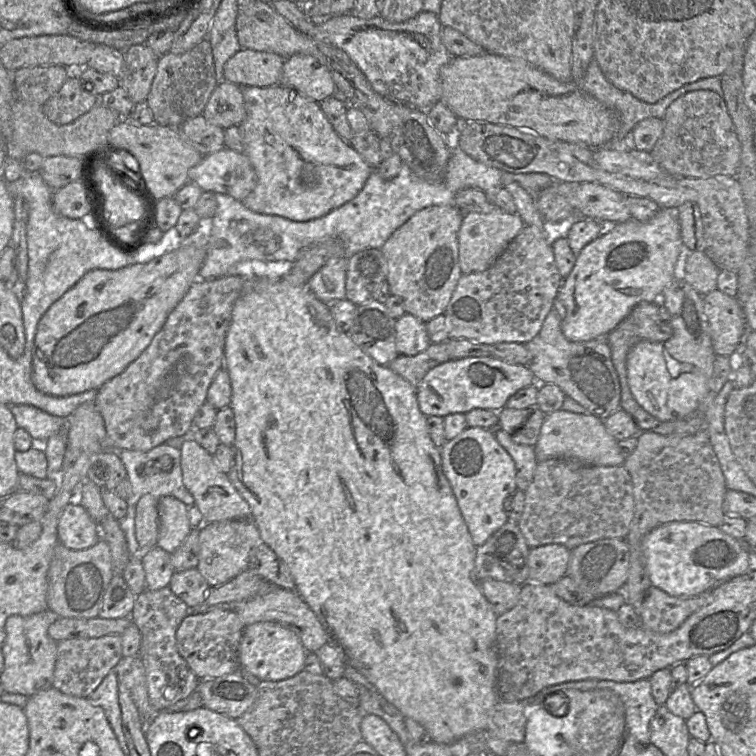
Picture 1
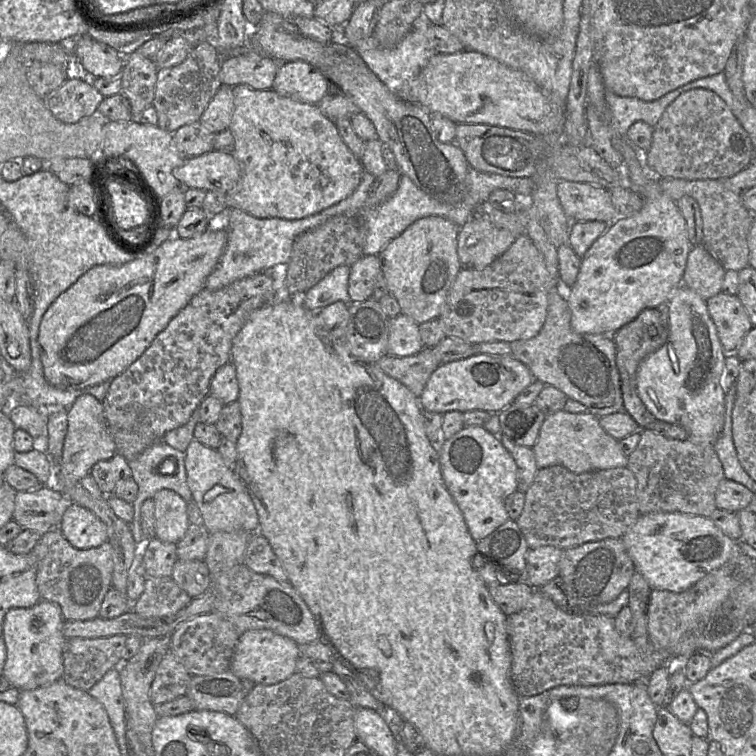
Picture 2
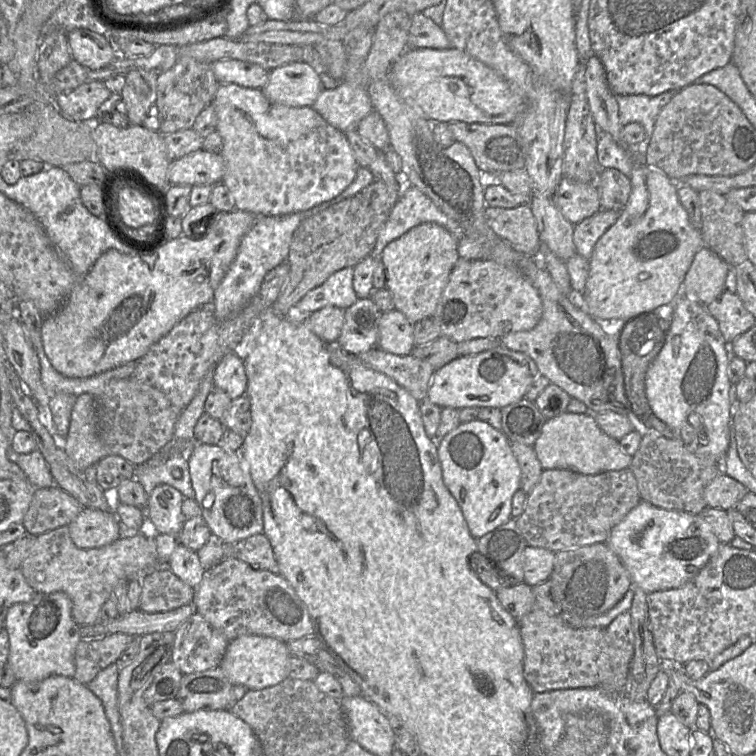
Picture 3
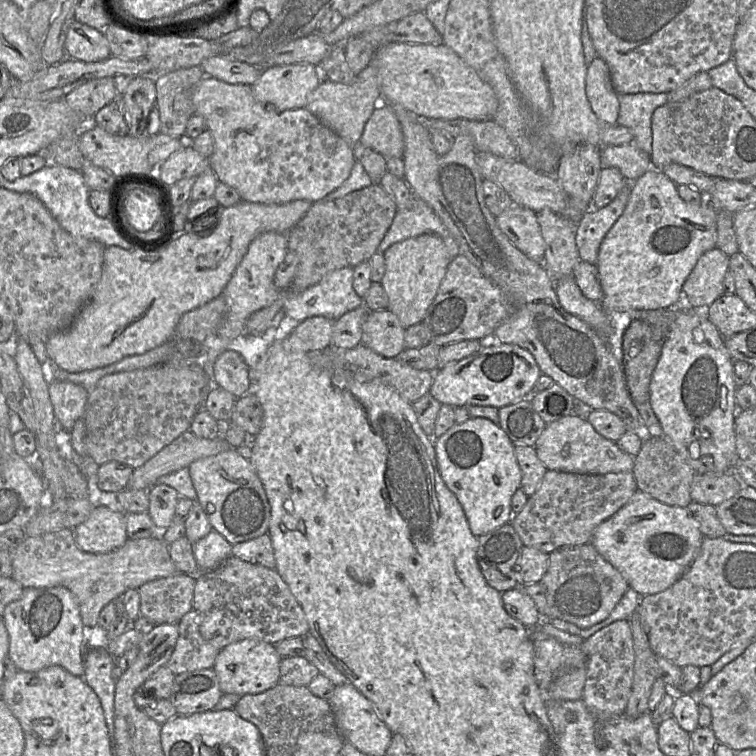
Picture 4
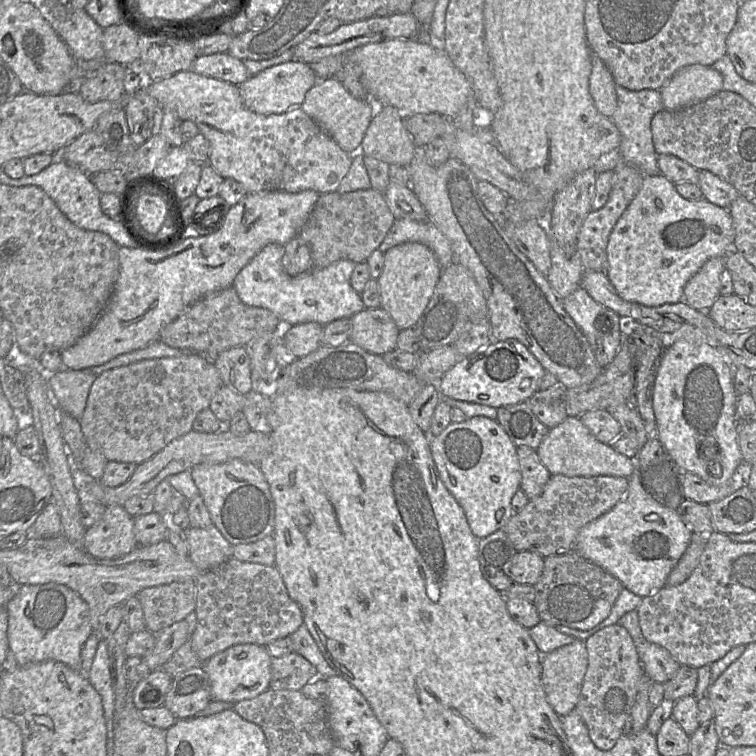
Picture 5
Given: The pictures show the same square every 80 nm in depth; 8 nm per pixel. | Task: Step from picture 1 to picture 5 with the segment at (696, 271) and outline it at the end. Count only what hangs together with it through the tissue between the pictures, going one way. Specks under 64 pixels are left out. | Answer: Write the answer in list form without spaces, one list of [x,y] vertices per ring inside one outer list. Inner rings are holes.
[[[716,256],[703,264],[686,283],[682,301],[700,312],[712,307],[720,295],[720,277],[726,268],[725,257]]]

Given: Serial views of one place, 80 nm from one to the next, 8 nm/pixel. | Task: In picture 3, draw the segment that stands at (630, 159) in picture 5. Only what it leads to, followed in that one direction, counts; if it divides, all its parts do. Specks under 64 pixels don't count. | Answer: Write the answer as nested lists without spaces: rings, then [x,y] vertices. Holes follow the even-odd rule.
[[[671,90],[656,96],[648,95],[615,95],[618,103],[618,118],[620,125],[626,126],[629,123],[639,123],[645,131],[644,141],[629,145],[629,148],[636,150],[638,147],[643,155],[649,145],[654,131],[655,122],[662,108],[681,91]]]

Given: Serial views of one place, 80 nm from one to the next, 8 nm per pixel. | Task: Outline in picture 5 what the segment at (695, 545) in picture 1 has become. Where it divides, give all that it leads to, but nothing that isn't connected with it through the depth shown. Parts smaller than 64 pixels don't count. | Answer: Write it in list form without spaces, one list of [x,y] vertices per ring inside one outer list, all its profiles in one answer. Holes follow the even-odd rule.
[[[636,466],[628,478],[628,490],[623,499],[582,527],[573,550],[643,598],[666,585],[670,572],[687,549],[692,533],[676,509],[663,505],[645,490],[640,470]]]

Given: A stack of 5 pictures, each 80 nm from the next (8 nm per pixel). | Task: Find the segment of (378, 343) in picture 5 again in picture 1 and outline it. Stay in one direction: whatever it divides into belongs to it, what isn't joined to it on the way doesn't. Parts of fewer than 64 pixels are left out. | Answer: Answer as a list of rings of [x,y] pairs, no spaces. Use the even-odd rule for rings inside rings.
[[[410,314],[396,320],[395,331],[398,355],[414,356],[431,344],[425,323]]]

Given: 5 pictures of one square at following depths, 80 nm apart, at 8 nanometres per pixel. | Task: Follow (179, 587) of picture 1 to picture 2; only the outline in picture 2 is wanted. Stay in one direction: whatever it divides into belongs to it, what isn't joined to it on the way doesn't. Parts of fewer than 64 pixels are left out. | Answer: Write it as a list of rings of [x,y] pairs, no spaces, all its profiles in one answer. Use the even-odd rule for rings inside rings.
[[[177,559],[171,578],[192,599],[203,595],[211,586],[211,574],[204,562]]]

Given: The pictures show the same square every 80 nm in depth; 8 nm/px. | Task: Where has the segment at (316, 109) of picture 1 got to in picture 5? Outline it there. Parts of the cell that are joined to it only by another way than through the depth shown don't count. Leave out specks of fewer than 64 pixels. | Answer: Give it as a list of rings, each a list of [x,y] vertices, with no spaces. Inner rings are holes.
[[[191,70],[161,80],[145,81],[142,87],[163,109],[176,111],[182,121],[194,122],[210,143],[208,164],[223,178],[233,178],[241,183],[248,193],[298,193],[305,190],[314,190],[320,194],[336,192],[350,169],[352,155],[343,151],[302,108],[293,108],[283,114],[258,114],[246,107],[238,86]]]

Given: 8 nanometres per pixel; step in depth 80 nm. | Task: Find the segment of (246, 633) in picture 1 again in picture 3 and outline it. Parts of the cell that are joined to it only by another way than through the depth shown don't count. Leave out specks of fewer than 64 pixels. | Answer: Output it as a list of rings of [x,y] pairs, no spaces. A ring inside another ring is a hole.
[[[244,635],[229,643],[219,668],[232,685],[244,685],[249,690],[261,690],[275,686],[288,677],[290,656],[287,643],[283,641],[266,636]]]

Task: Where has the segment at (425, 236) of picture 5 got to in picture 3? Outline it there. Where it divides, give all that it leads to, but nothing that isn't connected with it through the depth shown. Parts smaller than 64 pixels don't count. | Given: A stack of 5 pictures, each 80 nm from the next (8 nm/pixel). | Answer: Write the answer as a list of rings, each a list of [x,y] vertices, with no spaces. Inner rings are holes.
[[[404,184],[391,213],[379,230],[369,256],[378,258],[385,246],[422,223],[436,223],[447,229],[456,240],[464,234],[459,223],[443,213],[433,201],[412,185]]]

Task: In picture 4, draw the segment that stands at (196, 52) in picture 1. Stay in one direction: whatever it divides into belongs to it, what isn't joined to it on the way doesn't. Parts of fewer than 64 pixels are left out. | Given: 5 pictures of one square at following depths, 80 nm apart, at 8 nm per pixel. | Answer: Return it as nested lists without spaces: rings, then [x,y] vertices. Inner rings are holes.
[[[200,66],[181,68],[155,76],[156,107],[160,114],[160,133],[181,138],[189,119],[195,115],[194,87],[205,77]]]

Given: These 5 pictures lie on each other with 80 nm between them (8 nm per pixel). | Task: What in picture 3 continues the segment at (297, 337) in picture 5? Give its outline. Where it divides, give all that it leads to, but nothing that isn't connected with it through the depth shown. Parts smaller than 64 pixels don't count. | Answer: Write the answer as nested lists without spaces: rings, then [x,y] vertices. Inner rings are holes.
[[[326,306],[307,316],[305,325],[324,342],[337,341],[344,323],[345,310]]]

